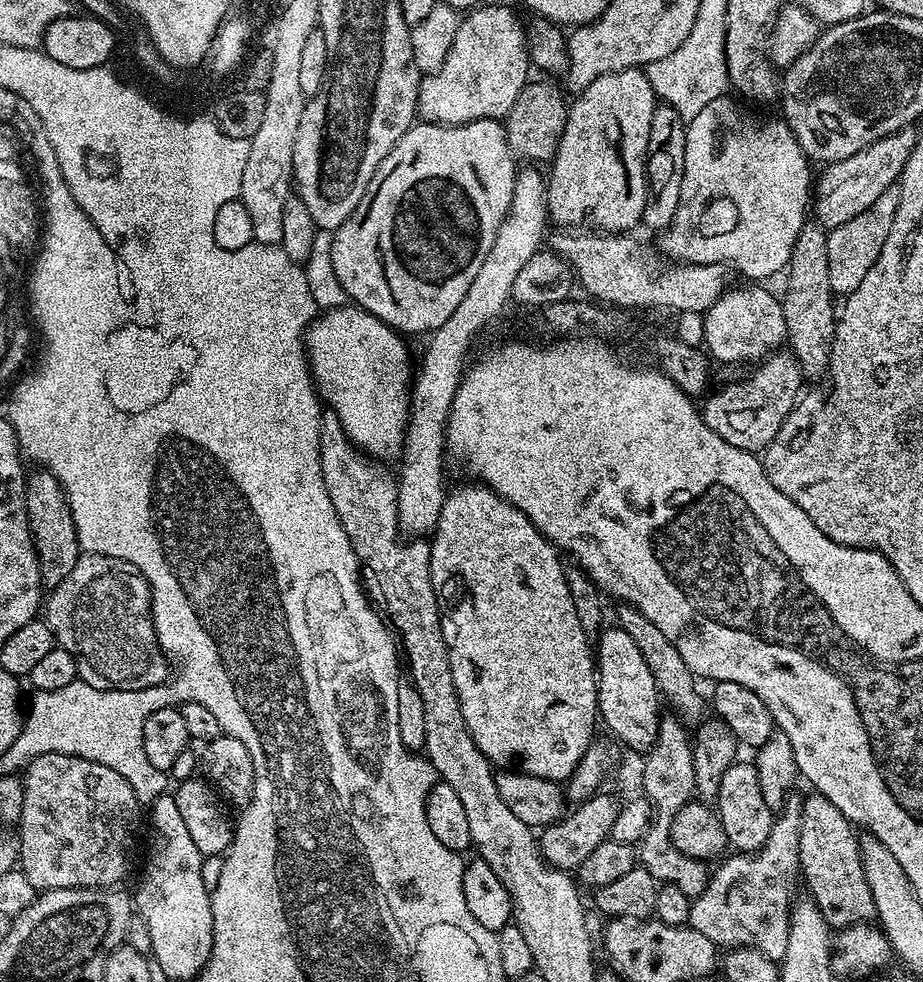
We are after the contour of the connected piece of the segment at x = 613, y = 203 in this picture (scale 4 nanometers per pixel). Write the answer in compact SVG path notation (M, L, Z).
M627 68L626 70L618 70L606 74L602 78L598 78L594 82L590 82L590 86L586 86L584 91L575 97L576 101L571 101L568 109L568 117L566 118L566 126L562 138L556 147L556 155L550 161L552 173L546 176L546 199L548 201L548 218L549 221L556 226L591 226L593 229L599 230L604 234L628 234L633 231L635 224L639 225L644 219L644 203L648 197L648 177L644 175L644 166L648 162L648 154L650 151L650 143L648 139L653 139L652 119L658 114L658 97L656 91L650 86L647 71L640 68Z

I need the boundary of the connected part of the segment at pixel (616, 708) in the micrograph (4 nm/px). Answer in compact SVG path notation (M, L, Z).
M617 626L605 627L601 631L598 643L594 648L594 659L598 669L596 677L596 707L599 719L605 724L622 743L628 748L633 748L639 754L648 752L659 734L662 719L662 697L656 691L654 674L650 674L650 666L642 658L642 650L634 643L634 638Z

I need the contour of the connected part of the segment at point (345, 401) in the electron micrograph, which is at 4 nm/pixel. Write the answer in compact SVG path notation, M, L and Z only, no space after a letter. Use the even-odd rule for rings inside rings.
M341 306L321 311L308 325L306 351L312 369L312 383L319 399L335 412L344 433L361 452L381 461L395 461L404 446L409 422L410 385L414 380L414 364L408 361L405 337L384 324L364 308Z

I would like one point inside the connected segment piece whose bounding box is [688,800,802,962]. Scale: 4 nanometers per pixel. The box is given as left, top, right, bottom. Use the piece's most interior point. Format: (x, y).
(746, 903)

